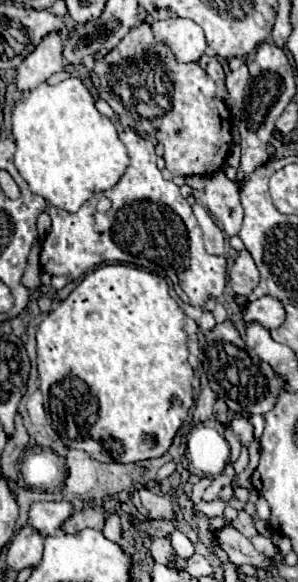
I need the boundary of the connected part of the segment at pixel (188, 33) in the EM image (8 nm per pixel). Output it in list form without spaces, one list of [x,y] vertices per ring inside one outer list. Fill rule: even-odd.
[[[168,18],[152,24],[152,32],[158,44],[172,50],[178,62],[198,62],[206,50],[202,28],[184,18]]]

